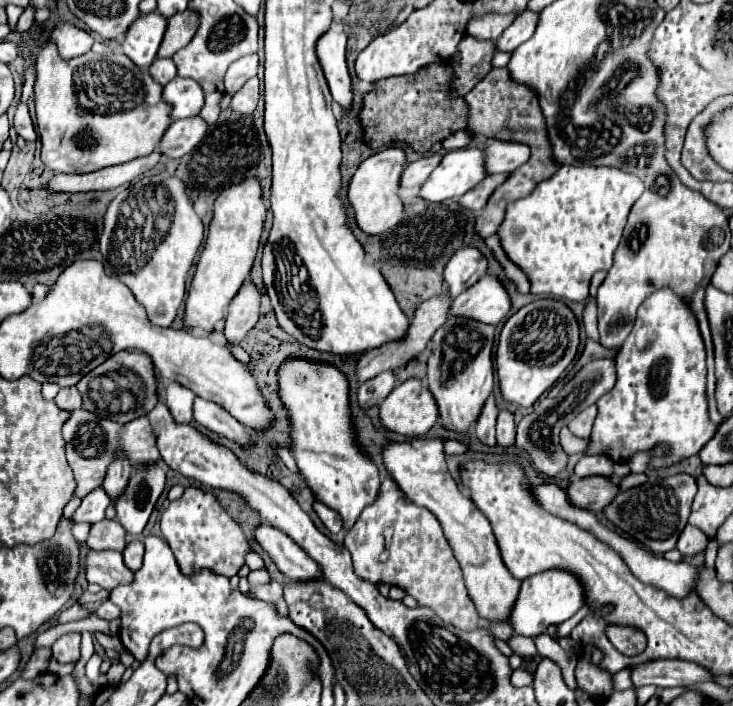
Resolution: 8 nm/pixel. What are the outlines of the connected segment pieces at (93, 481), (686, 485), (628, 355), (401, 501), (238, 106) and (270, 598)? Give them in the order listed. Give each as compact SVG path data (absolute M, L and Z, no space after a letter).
M80 408L80 410L72 412L72 416L64 424L62 432L64 432L64 440L66 440L68 464L78 482L78 488L74 494L78 498L84 498L88 492L102 486L104 472L108 470L108 464L112 462L112 452L120 452L120 448L124 448L124 452L128 452L130 464L148 464L148 460L152 460L156 464L162 460L160 450L156 448L156 434L146 416L140 416L128 424L116 424L112 420L98 418L96 414Z
M676 474L670 478L652 478L646 484L618 492L618 496L602 510L602 514L616 528L626 532L642 546L646 546L650 552L664 554L676 546L678 536L688 522L696 488L698 488L696 480L688 474Z
M658 290L644 300L638 308L638 316L634 328L626 342L622 344L616 360L618 380L616 386L604 394L596 406L598 416L594 420L590 444L584 450L588 456L608 456L612 462L626 464L636 452L650 452L658 444L666 444L666 456L656 456L650 460L648 470L658 470L666 466L674 466L684 458L690 458L702 450L702 446L712 440L716 434L716 424L710 424L708 416L708 400L706 400L706 350L698 330L698 322L690 312L688 304L680 300L674 292Z
M386 478L382 482L376 502L370 504L368 508L364 508L364 512L360 514L360 520L346 532L344 546L352 552L354 572L362 580L368 580L372 584L390 584L390 586L402 588L408 596L416 598L420 606L432 608L444 622L454 624L460 630L488 628L488 630L492 630L492 634L496 634L496 638L500 638L504 642L508 642L512 638L512 628L510 628L510 624L506 620L502 620L502 622L500 620L484 620L476 612L476 608L474 608L474 604L472 604L472 600L470 600L470 596L466 592L460 564L454 558L452 548L448 546L448 542L446 542L444 534L442 534L440 522L436 520L436 516L430 510L412 504L402 494L402 490L396 486L396 482L392 478Z
M258 78L248 80L234 96L230 102L230 108L240 114L252 114L258 104Z
M270 580L270 584L264 584L264 586L254 586L252 594L258 600L274 604L276 610L280 612L280 616L288 616L288 606L286 606L286 602L282 598L282 584L278 584L276 580Z

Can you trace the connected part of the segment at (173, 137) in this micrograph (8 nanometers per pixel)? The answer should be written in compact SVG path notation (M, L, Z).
M198 116L188 118L188 120L176 120L164 132L158 150L160 150L160 154L164 154L168 158L182 158L192 148L198 146L198 142L204 138L206 130L208 130L206 122Z

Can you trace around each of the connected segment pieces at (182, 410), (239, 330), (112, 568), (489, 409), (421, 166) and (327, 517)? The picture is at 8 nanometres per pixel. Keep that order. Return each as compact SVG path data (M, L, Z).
M176 382L166 384L166 406L172 412L176 424L190 424L192 422L192 404L196 394Z
M248 280L232 300L226 314L224 338L228 344L240 344L244 336L254 328L254 324L258 322L258 304L260 294Z
M88 552L86 556L86 578L102 586L104 590L114 590L120 584L130 584L134 572L124 564L122 552Z
M490 396L476 422L476 436L486 446L496 446L496 416L498 416L498 408L494 396Z
M428 154L428 156L422 156L422 158L410 162L404 168L402 176L400 176L400 188L418 188L418 186L422 186L440 160L442 160L440 154Z
M316 502L316 504L314 504L314 510L318 512L320 520L324 522L324 526L326 526L332 534L338 534L338 532L342 530L342 520L340 520L340 516L336 516L336 512L332 512L326 504Z

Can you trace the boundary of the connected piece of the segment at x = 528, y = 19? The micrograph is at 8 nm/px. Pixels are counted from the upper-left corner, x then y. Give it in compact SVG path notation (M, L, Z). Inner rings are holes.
M526 10L502 32L502 36L496 40L496 50L512 52L514 48L518 48L522 42L526 42L532 36L532 32L536 30L536 24L538 24L538 14Z

